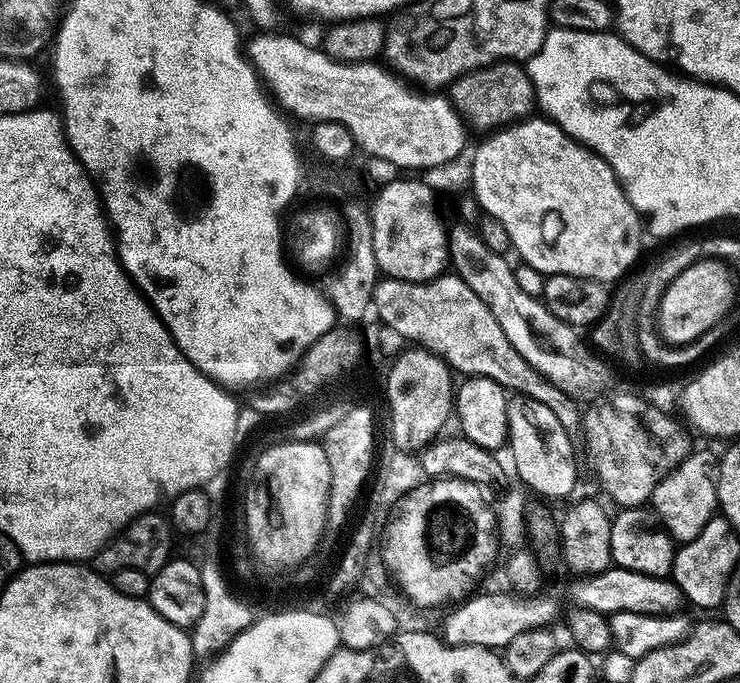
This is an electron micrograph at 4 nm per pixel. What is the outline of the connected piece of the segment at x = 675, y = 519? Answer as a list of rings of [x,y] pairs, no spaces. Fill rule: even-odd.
[[[693,451],[678,467],[670,470],[670,474],[662,478],[662,482],[658,482],[650,507],[658,514],[658,518],[664,523],[664,529],[671,534],[673,541],[685,544],[698,538],[698,534],[702,534],[702,526],[706,526],[706,522],[710,522],[713,516],[717,515],[714,475],[717,464],[717,453]]]

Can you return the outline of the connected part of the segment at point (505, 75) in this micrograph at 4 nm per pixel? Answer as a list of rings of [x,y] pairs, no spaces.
[[[501,60],[462,74],[453,84],[447,85],[446,95],[465,121],[473,129],[481,128],[484,134],[525,119],[531,113],[528,111],[537,107],[536,91],[528,77],[527,67],[510,60]]]

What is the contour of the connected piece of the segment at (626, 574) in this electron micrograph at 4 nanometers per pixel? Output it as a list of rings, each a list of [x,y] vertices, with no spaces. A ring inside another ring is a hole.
[[[610,567],[602,574],[581,576],[571,581],[568,596],[577,604],[577,609],[596,611],[603,614],[633,611],[634,614],[664,616],[681,611],[680,604],[685,603],[685,598],[680,592],[680,587],[670,578],[662,576],[647,576],[638,574],[634,570]]]

